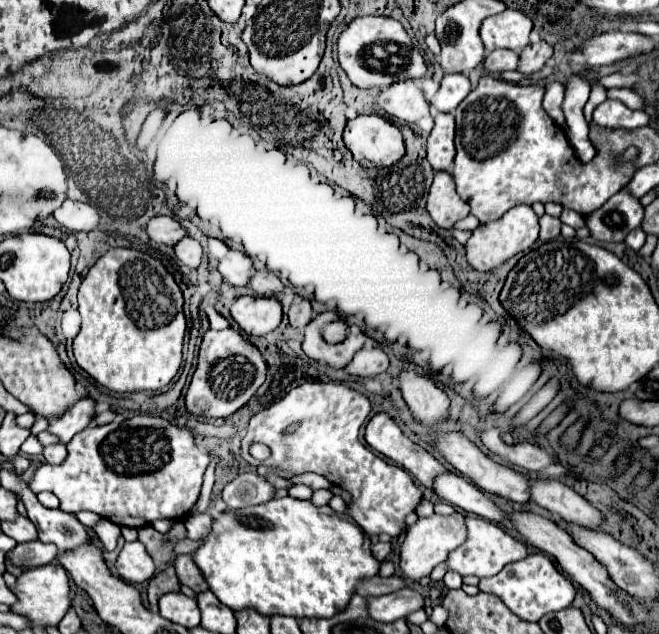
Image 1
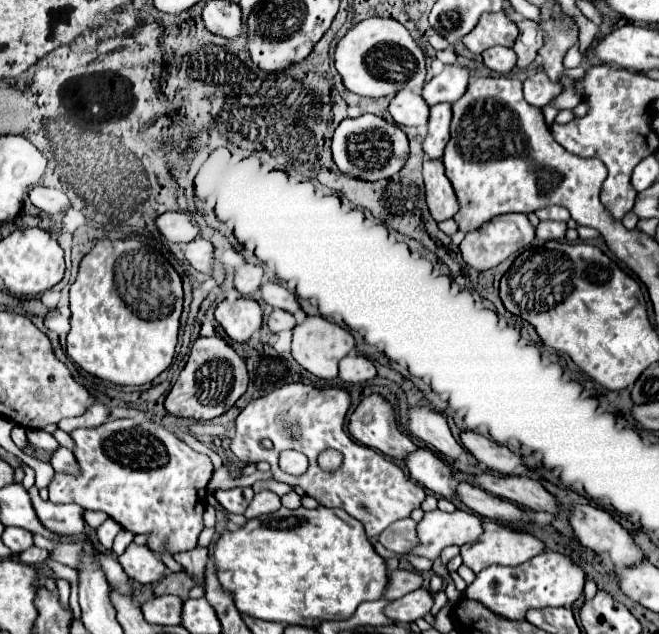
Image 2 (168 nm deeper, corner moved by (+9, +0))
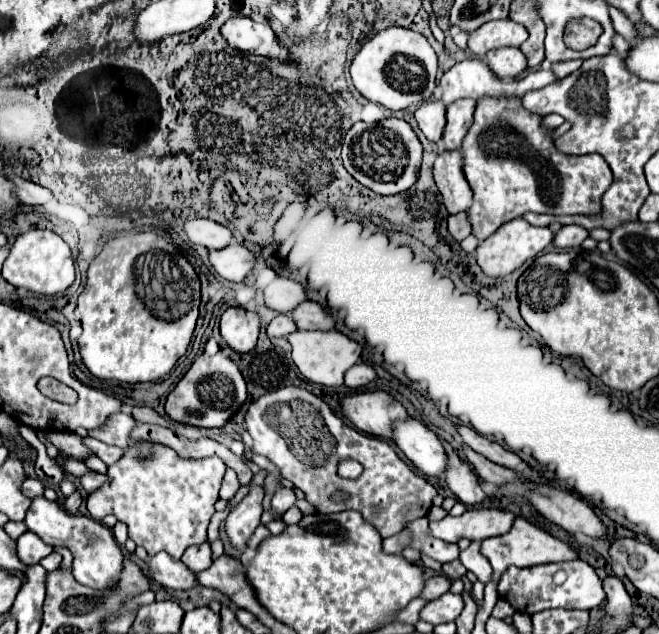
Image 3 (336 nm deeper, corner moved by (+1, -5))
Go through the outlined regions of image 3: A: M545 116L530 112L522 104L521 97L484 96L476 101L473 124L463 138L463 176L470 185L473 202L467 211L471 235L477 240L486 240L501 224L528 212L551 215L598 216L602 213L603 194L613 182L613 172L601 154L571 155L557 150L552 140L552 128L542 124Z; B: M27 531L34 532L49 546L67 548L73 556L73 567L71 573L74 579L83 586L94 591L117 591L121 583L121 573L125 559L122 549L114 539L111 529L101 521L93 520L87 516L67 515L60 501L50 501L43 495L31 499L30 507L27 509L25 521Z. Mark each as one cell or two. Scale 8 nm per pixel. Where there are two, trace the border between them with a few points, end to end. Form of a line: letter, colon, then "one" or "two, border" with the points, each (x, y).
A: one
B: one

